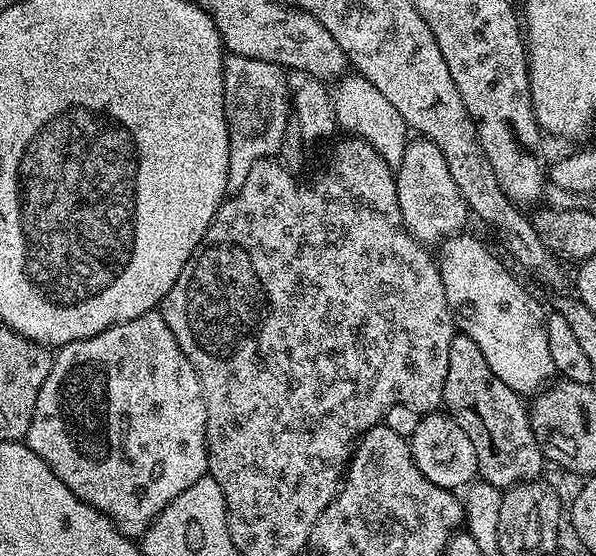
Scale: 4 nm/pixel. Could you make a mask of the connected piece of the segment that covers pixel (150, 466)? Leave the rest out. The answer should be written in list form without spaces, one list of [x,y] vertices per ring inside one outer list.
[[[155,309],[136,317],[127,323],[117,323],[100,333],[96,337],[81,339],[75,343],[69,343],[67,347],[57,348],[54,355],[54,364],[44,381],[40,385],[40,397],[38,399],[50,399],[50,415],[62,423],[62,435],[66,435],[66,455],[62,451],[54,451],[50,447],[50,455],[46,455],[42,460],[48,465],[48,469],[54,471],[54,463],[62,463],[62,459],[82,459],[82,463],[90,463],[90,467],[98,467],[94,471],[94,483],[90,483],[90,475],[78,475],[74,483],[66,483],[72,493],[80,501],[92,505],[100,513],[104,513],[114,522],[114,527],[122,535],[127,535],[132,540],[137,540],[145,535],[146,531],[154,523],[159,511],[163,511],[188,485],[196,485],[196,481],[207,478],[208,475],[208,453],[206,452],[206,410],[204,409],[204,393],[200,389],[200,377],[196,377],[196,369],[192,369],[192,361],[184,357],[184,353],[176,345],[176,337],[172,337],[172,329],[164,321],[161,310]]]

